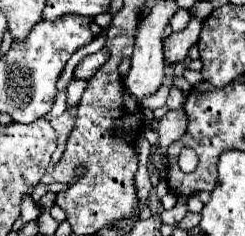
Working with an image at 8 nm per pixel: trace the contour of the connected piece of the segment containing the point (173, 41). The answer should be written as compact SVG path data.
M191 16L189 24L185 30L181 32L171 32L165 38L163 50L165 50L165 60L167 62L181 62L185 60L189 48L197 42L199 38L199 30L201 30L201 20L197 16Z

